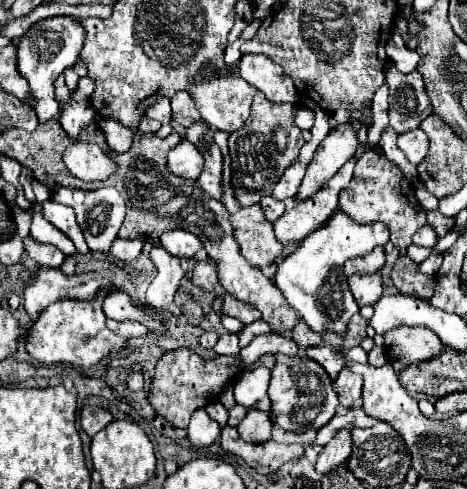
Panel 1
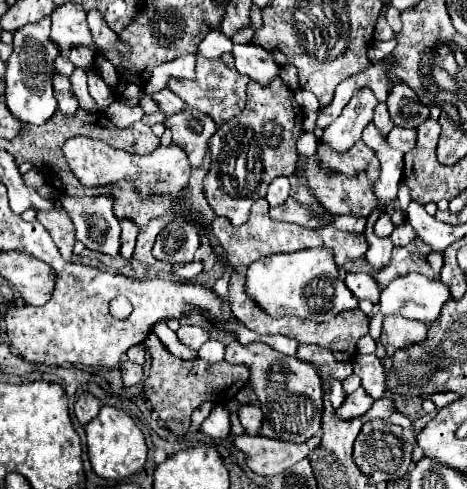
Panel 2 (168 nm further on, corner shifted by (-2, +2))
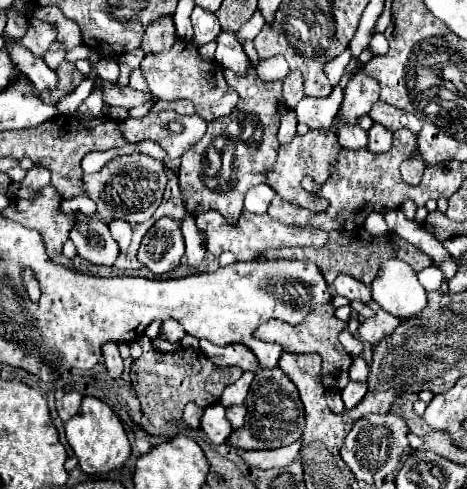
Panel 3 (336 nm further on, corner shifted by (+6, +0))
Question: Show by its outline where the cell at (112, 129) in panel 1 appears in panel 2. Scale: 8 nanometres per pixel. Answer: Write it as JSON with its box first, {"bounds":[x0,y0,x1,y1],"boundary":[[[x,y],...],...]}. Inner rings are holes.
{"bounds":[104,100,144,128],"boundary":[[[114,100],[104,112],[106,112],[108,120],[114,122],[118,128],[132,126],[132,122],[138,122],[144,116],[144,110],[140,106],[126,106],[118,100]]]}

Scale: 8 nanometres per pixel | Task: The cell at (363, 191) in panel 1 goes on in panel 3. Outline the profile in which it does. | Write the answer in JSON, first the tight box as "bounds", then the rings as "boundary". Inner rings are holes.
{"bounds":[266,130,340,212],"boundary":[[[310,130],[306,136],[294,136],[290,144],[284,144],[278,148],[278,156],[276,156],[276,164],[272,168],[266,170],[266,184],[278,194],[282,196],[286,202],[298,204],[310,212],[324,212],[326,210],[326,200],[308,194],[300,182],[304,176],[312,176],[316,180],[326,180],[330,166],[332,166],[332,158],[340,152],[340,144],[336,140],[336,136],[332,134],[332,130]]]}

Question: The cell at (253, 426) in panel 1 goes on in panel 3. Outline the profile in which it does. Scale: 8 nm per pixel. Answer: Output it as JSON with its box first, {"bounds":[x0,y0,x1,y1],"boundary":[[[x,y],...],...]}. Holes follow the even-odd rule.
{"bounds":[226,406,246,430],"boundary":[[[228,406],[226,408],[226,418],[230,420],[234,430],[244,426],[244,416],[246,416],[246,408],[244,406]]]}

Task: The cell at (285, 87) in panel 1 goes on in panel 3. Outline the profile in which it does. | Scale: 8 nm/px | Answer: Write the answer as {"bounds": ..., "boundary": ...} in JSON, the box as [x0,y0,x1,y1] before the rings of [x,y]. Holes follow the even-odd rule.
{"bounds":[216,30,250,74],"boundary":[[[220,30],[216,36],[216,62],[222,68],[230,68],[236,74],[246,74],[250,68],[250,60],[242,50],[242,44],[236,40],[234,32]]]}

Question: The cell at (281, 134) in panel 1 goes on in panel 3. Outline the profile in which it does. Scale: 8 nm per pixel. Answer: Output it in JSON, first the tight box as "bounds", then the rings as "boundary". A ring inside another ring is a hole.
{"bounds":[178,70,286,222],"boundary":[[[224,70],[224,80],[238,92],[238,106],[232,114],[210,122],[204,138],[184,152],[178,180],[182,200],[190,214],[218,210],[228,222],[236,222],[244,206],[244,194],[248,188],[262,184],[266,168],[276,162],[280,146],[276,138],[280,124],[278,112],[286,110],[286,106],[280,100],[276,84],[260,80],[256,72],[238,76],[232,70]]]}

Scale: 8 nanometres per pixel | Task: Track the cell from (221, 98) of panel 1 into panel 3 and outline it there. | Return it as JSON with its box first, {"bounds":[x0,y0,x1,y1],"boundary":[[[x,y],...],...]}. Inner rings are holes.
{"bounds":[142,42,238,122],"boundary":[[[176,42],[172,50],[160,52],[160,54],[146,54],[142,60],[142,76],[148,82],[148,90],[154,98],[158,100],[192,100],[196,114],[204,118],[206,122],[212,122],[220,116],[228,116],[236,102],[238,94],[226,84],[222,76],[222,68],[216,62],[204,62],[198,56],[198,50],[194,48],[192,42]]]}

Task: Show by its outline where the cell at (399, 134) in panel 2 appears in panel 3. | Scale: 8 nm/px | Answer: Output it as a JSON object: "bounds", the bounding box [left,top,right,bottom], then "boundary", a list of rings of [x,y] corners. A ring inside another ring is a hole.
{"bounds":[366,124,392,154],"boundary":[[[372,124],[372,128],[368,130],[368,146],[366,148],[376,154],[390,150],[392,148],[392,132],[380,124]]]}

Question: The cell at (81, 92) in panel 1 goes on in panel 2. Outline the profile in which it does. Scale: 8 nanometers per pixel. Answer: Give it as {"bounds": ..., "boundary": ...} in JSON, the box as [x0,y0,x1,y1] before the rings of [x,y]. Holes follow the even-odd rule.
{"bounds":[88,70,114,110],"boundary":[[[92,70],[88,72],[88,90],[90,90],[90,96],[94,96],[96,104],[100,106],[100,110],[104,110],[106,106],[110,106],[114,102],[114,96],[110,94],[108,84]]]}

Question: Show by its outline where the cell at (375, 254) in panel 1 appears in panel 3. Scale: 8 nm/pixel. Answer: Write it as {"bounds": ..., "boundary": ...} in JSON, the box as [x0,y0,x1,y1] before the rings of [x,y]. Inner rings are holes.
{"bounds":[196,210,328,262],"boundary":[[[208,210],[204,214],[198,214],[196,224],[206,234],[208,252],[212,252],[214,256],[220,256],[224,250],[230,250],[236,256],[236,260],[240,260],[240,262],[260,260],[262,252],[266,248],[284,248],[284,246],[314,246],[314,248],[322,248],[328,242],[328,234],[324,230],[314,228],[314,226],[284,226],[282,222],[276,222],[268,214],[258,216],[258,214],[250,214],[246,210],[242,210],[242,214],[240,214],[236,224],[228,224],[226,218],[216,210]]]}

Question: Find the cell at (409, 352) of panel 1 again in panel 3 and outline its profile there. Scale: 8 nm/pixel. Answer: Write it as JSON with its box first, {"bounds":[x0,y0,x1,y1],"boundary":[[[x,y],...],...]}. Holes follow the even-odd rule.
{"bounds":[358,302,400,346],"boundary":[[[368,302],[366,306],[370,306],[370,308],[374,310],[374,316],[360,322],[360,326],[358,326],[358,336],[360,336],[364,342],[370,342],[370,344],[374,346],[374,344],[378,344],[384,336],[392,334],[392,332],[396,330],[396,326],[400,324],[400,320],[394,318],[392,314],[384,312],[376,302]]]}

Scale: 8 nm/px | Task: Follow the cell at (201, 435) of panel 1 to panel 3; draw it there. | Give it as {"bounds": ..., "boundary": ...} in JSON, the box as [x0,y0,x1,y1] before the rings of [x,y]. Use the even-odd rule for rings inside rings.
{"bounds":[202,404,232,444],"boundary":[[[212,404],[204,410],[202,416],[202,430],[210,438],[212,444],[224,444],[232,434],[232,426],[226,420],[226,410],[222,404]]]}

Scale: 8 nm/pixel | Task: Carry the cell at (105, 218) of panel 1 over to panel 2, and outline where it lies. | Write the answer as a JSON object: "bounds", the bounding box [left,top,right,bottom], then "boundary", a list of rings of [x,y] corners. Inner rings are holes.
{"bounds":[60,196,120,256],"boundary":[[[62,196],[60,206],[76,226],[76,238],[90,250],[116,256],[120,250],[120,222],[114,216],[114,198],[102,196]]]}

